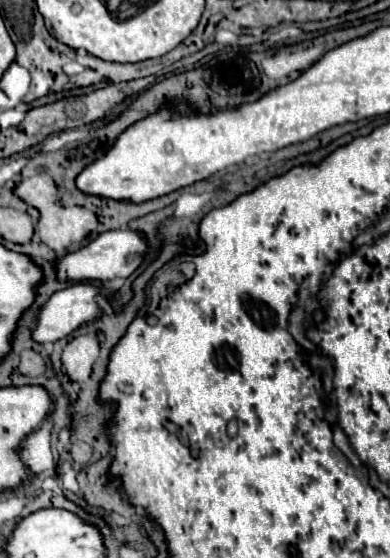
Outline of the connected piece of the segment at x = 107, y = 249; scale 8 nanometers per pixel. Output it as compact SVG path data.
M113 229L101 233L97 239L93 239L89 245L63 255L55 261L55 271L57 271L57 281L75 281L75 283L85 283L85 281L113 281L113 279L125 279L129 277L143 259L143 253L147 251L145 239L141 233L135 233L131 229Z

